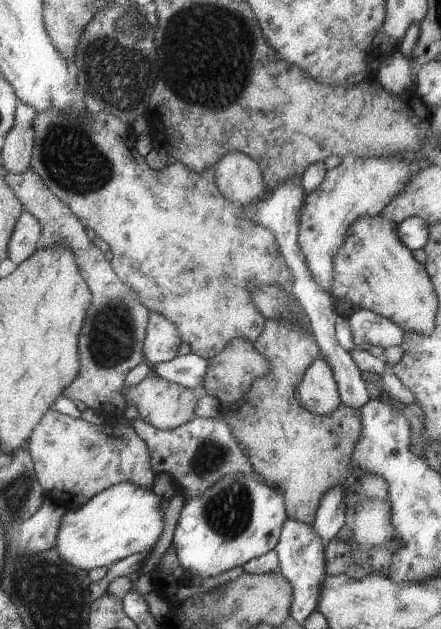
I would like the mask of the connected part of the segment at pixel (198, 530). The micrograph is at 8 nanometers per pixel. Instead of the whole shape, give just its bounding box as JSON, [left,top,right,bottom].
[172,472,286,580]

